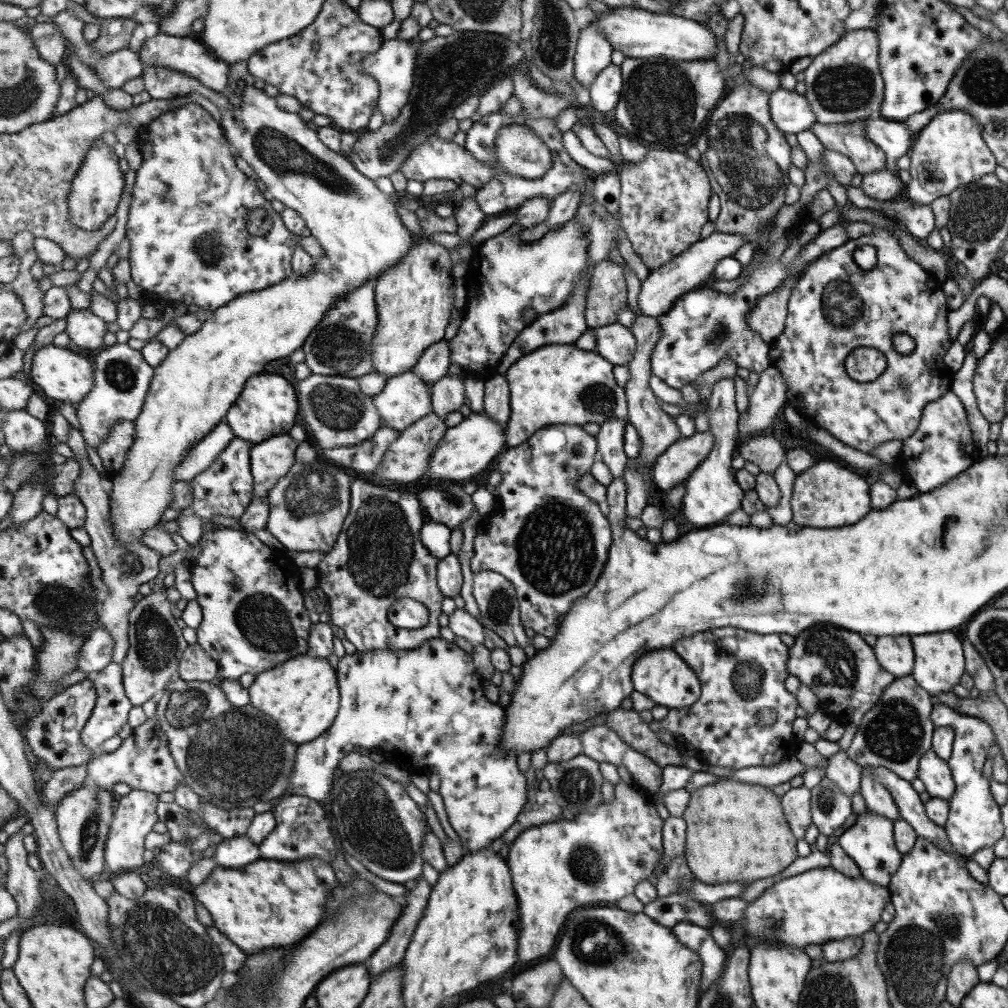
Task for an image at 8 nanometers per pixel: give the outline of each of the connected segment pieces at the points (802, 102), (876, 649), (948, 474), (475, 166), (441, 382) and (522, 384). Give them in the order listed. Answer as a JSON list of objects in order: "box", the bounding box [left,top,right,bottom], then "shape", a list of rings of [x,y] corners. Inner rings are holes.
[{"box":[768,87,816,134],"shape":[[[780,87],[769,93],[768,108],[771,120],[784,134],[794,134],[809,129],[816,121],[807,99],[795,91]]]},{"box":[872,636,915,678],"shape":[[[879,636],[872,649],[884,671],[895,678],[911,674],[915,655],[909,636]]]},{"box":[895,390,980,492],"shape":[[[948,390],[937,400],[924,404],[917,429],[902,440],[901,453],[895,465],[901,468],[903,481],[913,484],[919,492],[929,492],[980,459],[980,450],[971,436],[963,403]]]},{"box":[402,135,493,190],"shape":[[[433,135],[419,147],[410,151],[409,158],[403,163],[402,173],[409,180],[417,180],[421,183],[431,178],[446,178],[457,184],[467,182],[476,190],[483,188],[490,182],[493,171],[493,165],[479,162],[471,151],[463,145],[453,142],[444,142]]]},{"box":[432,370,468,420],"shape":[[[452,370],[432,385],[434,412],[443,420],[447,415],[461,410],[468,396],[466,395],[466,377],[463,372]]]},{"box":[506,343,630,447],"shape":[[[550,343],[531,354],[523,356],[507,371],[506,379],[510,382],[512,396],[512,415],[507,427],[509,447],[516,447],[526,442],[543,428],[566,426],[571,424],[583,427],[585,424],[597,422],[605,424],[611,418],[630,418],[630,407],[626,388],[618,383],[614,375],[615,364],[598,352],[585,352],[576,343]]]}]

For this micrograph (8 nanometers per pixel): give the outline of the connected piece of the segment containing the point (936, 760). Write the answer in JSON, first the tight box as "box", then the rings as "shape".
{"box":[916,750,954,802],"shape":[[[933,750],[923,752],[918,760],[916,778],[925,787],[930,797],[949,802],[954,792],[954,783],[946,761],[939,758]]]}

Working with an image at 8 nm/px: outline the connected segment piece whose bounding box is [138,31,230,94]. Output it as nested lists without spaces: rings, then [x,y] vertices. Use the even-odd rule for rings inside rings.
[[[158,31],[153,37],[146,38],[142,44],[140,51],[143,66],[164,66],[172,68],[179,72],[186,72],[189,76],[196,78],[202,82],[202,85],[216,91],[219,94],[224,94],[229,85],[230,64],[225,61],[220,61],[213,54],[207,51],[203,42],[194,37],[178,37]]]

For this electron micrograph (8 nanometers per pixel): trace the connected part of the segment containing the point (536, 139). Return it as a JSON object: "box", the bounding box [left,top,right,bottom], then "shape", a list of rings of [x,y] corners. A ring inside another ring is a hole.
{"box":[496,124,554,180],"shape":[[[519,124],[511,125],[505,127],[498,138],[497,158],[500,165],[496,167],[504,167],[511,170],[513,174],[535,180],[541,178],[554,165],[554,153],[533,129]]]}

